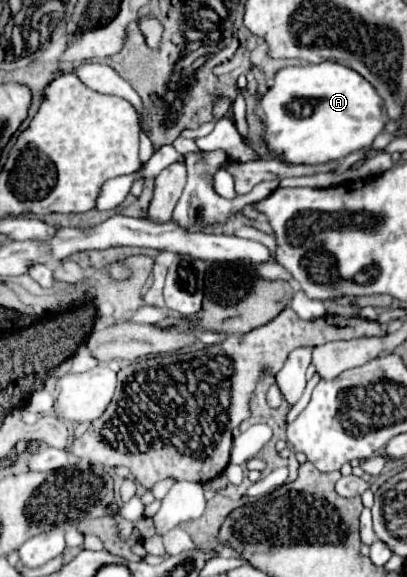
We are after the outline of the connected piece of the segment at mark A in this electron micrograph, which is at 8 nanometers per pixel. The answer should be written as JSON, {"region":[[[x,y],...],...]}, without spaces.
{"region":[[[334,61],[280,69],[276,73],[274,87],[270,87],[260,101],[260,111],[264,119],[262,123],[266,127],[270,153],[282,155],[284,161],[294,165],[320,165],[344,159],[346,155],[360,149],[370,149],[372,141],[384,131],[388,121],[386,105],[378,91],[354,69]]]}

